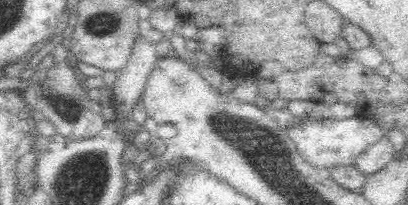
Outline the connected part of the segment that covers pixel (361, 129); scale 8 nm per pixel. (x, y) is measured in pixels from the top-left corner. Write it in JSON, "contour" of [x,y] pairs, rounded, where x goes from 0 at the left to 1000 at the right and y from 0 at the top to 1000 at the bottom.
{"contour":[[[882,566],[843,585],[809,580],[794,585],[794,595],[770,580],[755,590],[748,610],[701,639],[725,698],[748,780],[782,824],[794,810],[824,810],[824,800],[865,805],[877,771],[877,751],[949,663],[949,644],[934,615],[922,610],[912,580],[885,576]]]}

